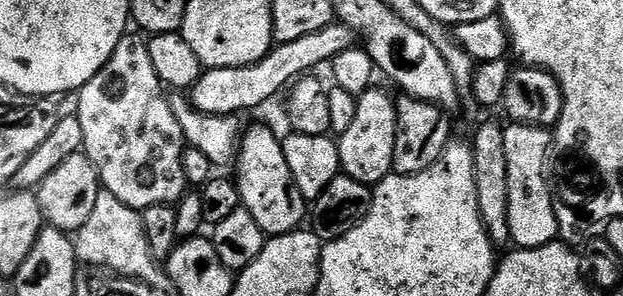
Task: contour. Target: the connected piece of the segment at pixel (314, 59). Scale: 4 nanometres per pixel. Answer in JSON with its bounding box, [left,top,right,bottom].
[188,22,356,116]

